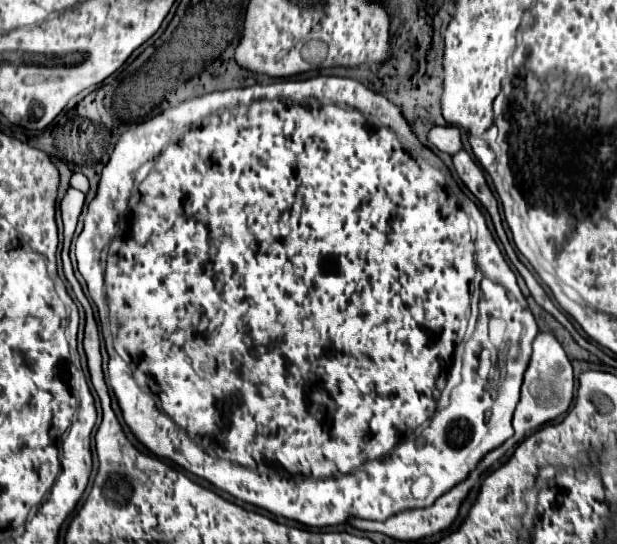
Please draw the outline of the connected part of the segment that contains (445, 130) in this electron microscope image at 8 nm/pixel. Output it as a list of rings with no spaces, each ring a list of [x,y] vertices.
[[[449,125],[449,127],[431,127],[427,133],[429,143],[433,143],[439,151],[455,155],[461,149],[461,137],[459,129]]]

